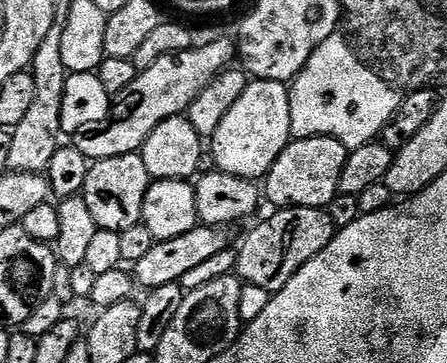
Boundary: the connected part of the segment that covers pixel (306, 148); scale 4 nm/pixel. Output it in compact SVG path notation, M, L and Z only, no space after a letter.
M312 136L311 138L290 139L289 144L275 158L275 164L263 178L264 199L279 208L319 208L325 210L328 204L338 196L339 174L347 162L350 149L330 136Z

